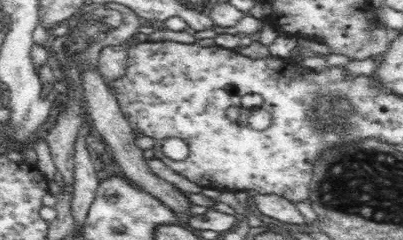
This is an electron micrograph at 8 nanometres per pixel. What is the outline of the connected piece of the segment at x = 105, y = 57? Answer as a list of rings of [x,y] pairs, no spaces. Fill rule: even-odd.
[[[132,38],[128,42],[122,42],[122,44],[116,46],[106,46],[99,53],[97,70],[100,71],[104,83],[111,90],[114,80],[118,80],[126,74],[128,66],[127,52],[134,42],[138,42],[138,40]]]

